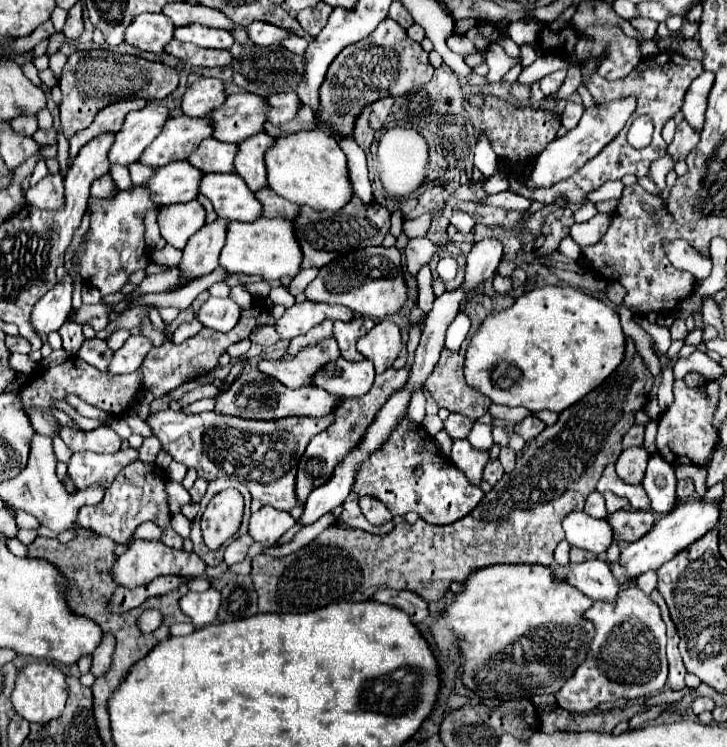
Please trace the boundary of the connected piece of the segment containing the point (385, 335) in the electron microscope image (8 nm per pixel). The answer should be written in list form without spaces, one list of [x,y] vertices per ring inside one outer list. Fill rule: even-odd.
[[[383,319],[357,341],[357,349],[365,359],[375,363],[377,373],[383,373],[393,365],[403,349],[401,329],[391,319]]]

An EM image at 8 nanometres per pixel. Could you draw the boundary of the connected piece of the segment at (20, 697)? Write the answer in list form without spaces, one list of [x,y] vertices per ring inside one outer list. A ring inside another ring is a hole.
[[[37,661],[37,663],[29,663],[17,677],[15,681],[15,689],[11,695],[11,703],[13,709],[27,719],[29,723],[49,723],[51,719],[59,717],[63,713],[65,701],[67,701],[67,683],[65,683],[65,675],[61,673],[59,667],[55,667],[53,663],[47,661]]]

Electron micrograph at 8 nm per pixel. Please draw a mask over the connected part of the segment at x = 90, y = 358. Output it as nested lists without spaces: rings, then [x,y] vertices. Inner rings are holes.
[[[93,337],[91,341],[87,339],[79,353],[77,353],[81,359],[85,359],[89,365],[97,367],[101,373],[109,375],[109,363],[111,363],[111,357],[113,357],[113,351],[107,347],[105,341],[99,341],[97,337]]]

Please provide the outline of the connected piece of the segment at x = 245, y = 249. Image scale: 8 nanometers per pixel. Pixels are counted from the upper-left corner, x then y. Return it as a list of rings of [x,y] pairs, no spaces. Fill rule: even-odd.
[[[261,217],[253,223],[231,221],[227,227],[227,243],[221,249],[219,265],[229,273],[261,275],[265,281],[279,281],[281,277],[295,277],[301,269],[303,251],[295,239],[293,221]]]

